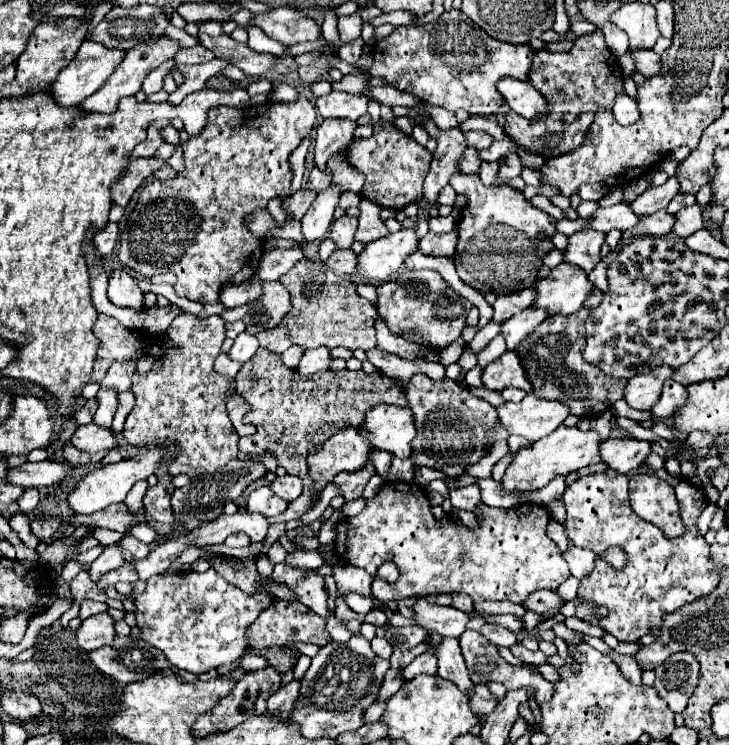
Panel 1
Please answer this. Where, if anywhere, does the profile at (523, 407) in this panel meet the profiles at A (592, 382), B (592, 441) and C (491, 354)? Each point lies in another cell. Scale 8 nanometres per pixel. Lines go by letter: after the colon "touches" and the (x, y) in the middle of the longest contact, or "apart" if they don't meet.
A: touches (553, 399)
B: touches (549, 433)
C: apart

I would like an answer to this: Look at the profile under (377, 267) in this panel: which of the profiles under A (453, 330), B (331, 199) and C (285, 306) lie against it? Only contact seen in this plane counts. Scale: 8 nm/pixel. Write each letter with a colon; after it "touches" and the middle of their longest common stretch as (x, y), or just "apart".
A: touches (387, 280)
B: apart
C: apart

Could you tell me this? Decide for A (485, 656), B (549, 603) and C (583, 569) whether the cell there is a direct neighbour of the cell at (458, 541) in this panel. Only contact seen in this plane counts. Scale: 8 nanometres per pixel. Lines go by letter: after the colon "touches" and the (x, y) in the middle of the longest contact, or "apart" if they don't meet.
A: apart
B: touches (536, 590)
C: touches (566, 563)

